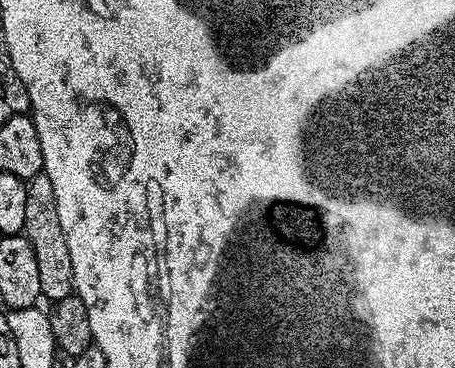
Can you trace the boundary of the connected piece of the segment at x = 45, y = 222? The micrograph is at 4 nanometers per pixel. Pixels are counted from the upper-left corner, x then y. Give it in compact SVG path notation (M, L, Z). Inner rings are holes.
M42 174L27 181L25 190L25 226L22 235L33 246L37 257L37 271L41 278L42 299L54 302L69 298L75 291L73 262L69 262L69 246L65 246L65 230L61 230L61 218L57 218L57 198L53 198L53 182Z

